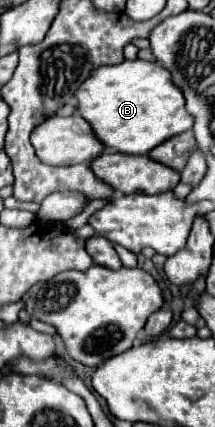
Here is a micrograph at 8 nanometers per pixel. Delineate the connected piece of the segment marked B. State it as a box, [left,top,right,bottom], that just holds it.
[76,60,192,154]

